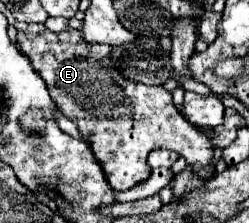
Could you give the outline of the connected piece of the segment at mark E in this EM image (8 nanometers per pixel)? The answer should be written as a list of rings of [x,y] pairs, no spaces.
[[[46,30],[44,34],[38,34],[38,36],[18,32],[16,40],[18,40],[18,48],[30,58],[34,70],[46,82],[48,92],[52,100],[56,102],[58,110],[68,120],[72,120],[78,126],[80,134],[88,140],[96,160],[100,162],[106,174],[108,184],[114,190],[130,190],[132,186],[136,186],[138,182],[150,176],[150,166],[146,158],[154,148],[170,148],[178,152],[180,156],[184,156],[188,164],[202,164],[202,166],[210,164],[212,148],[208,146],[208,138],[202,132],[198,132],[176,110],[176,106],[172,104],[172,94],[164,90],[162,86],[146,86],[146,84],[130,82],[128,78],[124,78],[124,74],[120,74],[120,70],[116,68],[110,56],[114,50],[110,44],[90,44],[82,38],[80,30],[66,30],[60,34]]]

